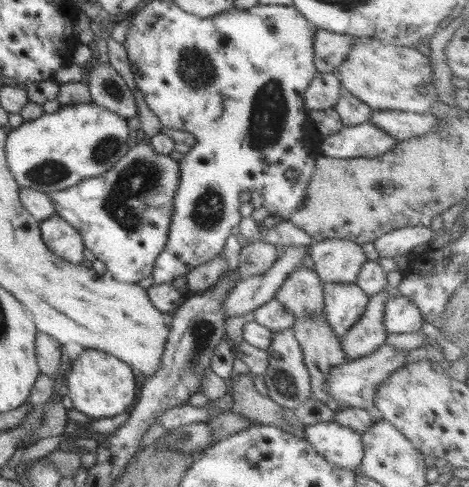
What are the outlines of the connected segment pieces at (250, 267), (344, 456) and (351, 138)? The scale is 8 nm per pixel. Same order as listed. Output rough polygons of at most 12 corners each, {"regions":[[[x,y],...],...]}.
{"regions":[[[269,242],[242,247],[239,280],[266,272],[279,253]],[[334,421],[306,425],[305,438],[331,465],[356,471],[360,433]],[[377,124],[343,126],[324,137],[322,155],[376,158],[396,142]]]}

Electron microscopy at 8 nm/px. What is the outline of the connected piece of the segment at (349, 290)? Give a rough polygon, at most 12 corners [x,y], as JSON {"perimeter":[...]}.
{"perimeter":[[326,281],[325,318],[340,338],[364,314],[356,283]]}

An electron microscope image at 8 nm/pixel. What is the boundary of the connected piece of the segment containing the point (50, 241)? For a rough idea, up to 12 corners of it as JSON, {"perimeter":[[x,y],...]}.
{"perimeter":[[58,214],[39,223],[42,240],[58,258],[80,264],[84,243]]}

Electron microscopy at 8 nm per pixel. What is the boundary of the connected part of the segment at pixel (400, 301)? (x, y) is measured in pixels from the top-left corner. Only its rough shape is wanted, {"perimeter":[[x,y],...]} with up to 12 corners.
{"perimeter":[[400,294],[386,301],[387,334],[427,329],[418,305]]}

